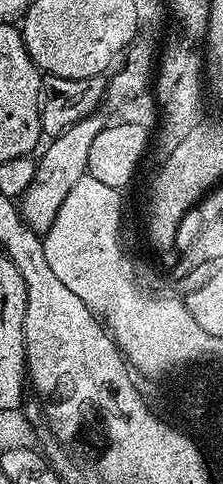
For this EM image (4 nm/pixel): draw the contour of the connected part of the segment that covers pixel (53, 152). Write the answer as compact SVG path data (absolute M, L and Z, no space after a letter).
M96 113L69 125L69 129L65 129L48 142L51 144L47 148L42 148L43 156L38 156L33 177L26 193L21 197L21 216L32 230L40 233L49 230L53 225L53 217L57 217L57 209L61 209L69 189L73 189L73 185L77 185L77 181L81 181L81 177L87 174L89 148L92 147L97 133L101 133L105 126L105 119L101 116L102 114Z

